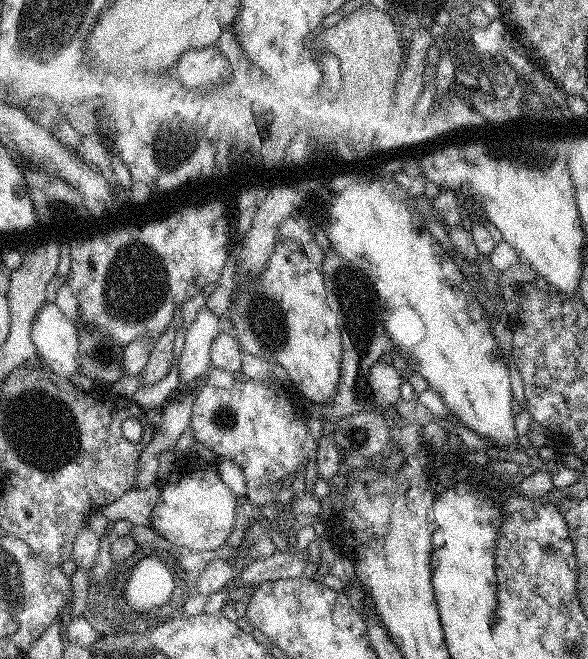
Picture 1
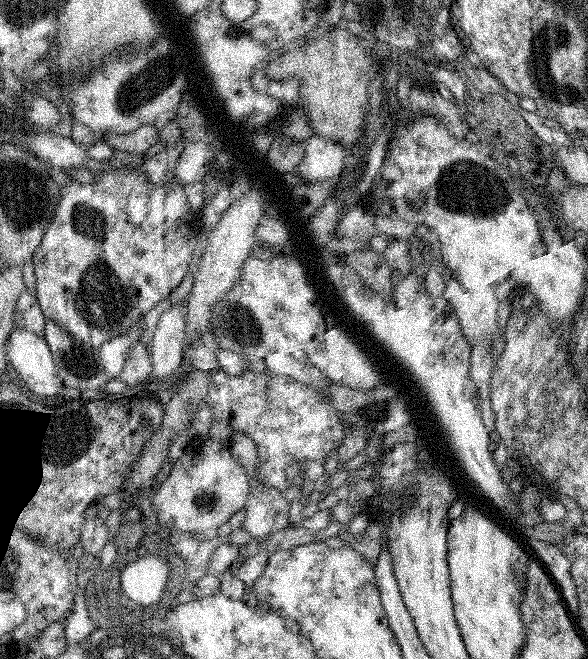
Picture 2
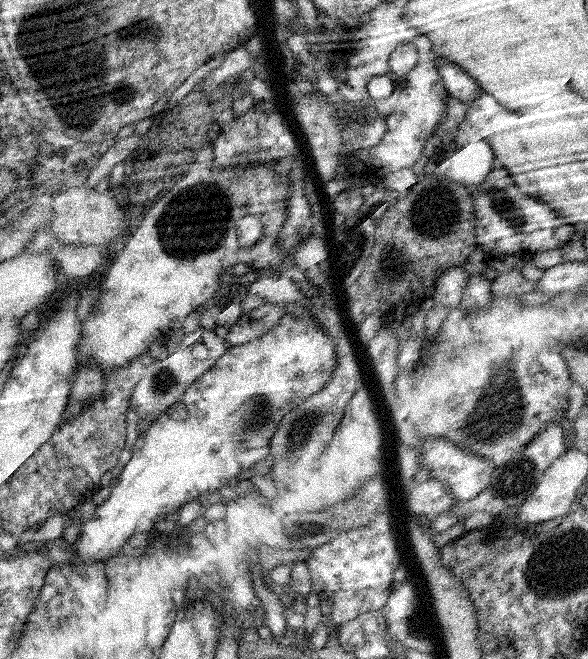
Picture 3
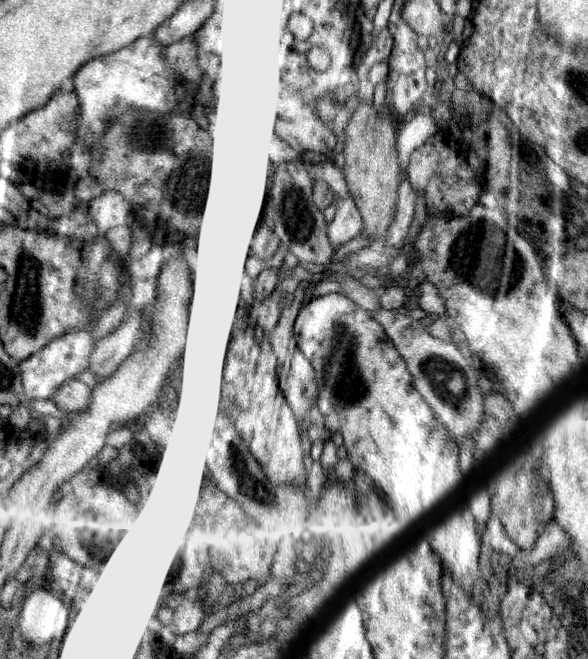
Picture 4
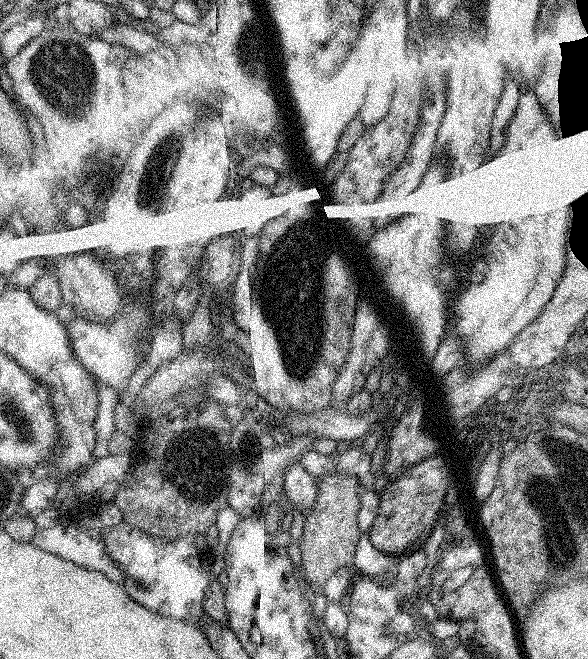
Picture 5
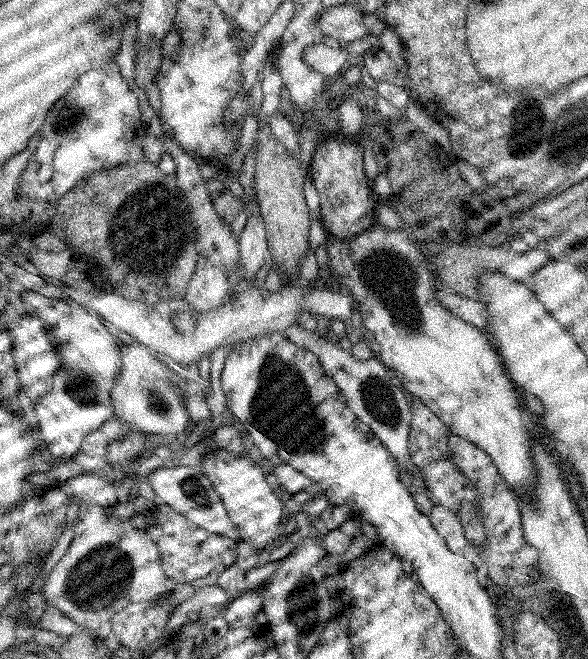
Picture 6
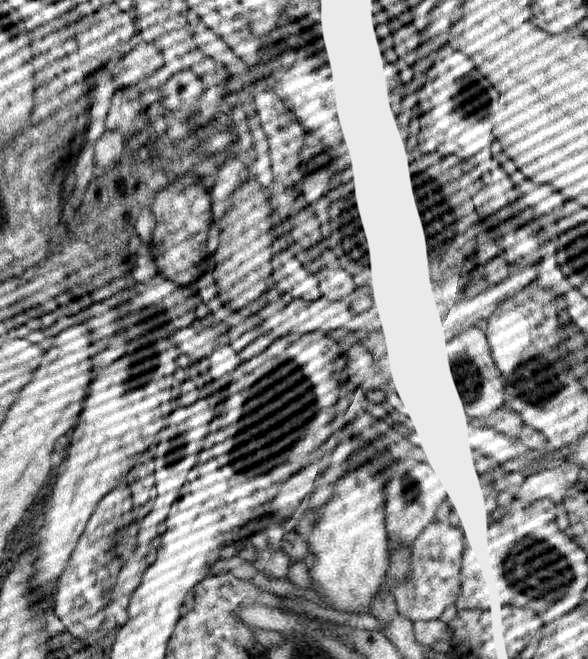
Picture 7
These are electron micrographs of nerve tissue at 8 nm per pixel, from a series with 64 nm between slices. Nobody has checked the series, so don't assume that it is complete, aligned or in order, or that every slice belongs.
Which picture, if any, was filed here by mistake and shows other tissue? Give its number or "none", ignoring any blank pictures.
none

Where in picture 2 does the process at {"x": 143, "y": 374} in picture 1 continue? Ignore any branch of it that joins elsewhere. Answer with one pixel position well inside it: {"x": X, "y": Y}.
{"x": 138, "y": 368}

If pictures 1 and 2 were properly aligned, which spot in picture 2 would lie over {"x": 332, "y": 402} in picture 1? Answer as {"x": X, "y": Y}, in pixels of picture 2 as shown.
{"x": 362, "y": 382}

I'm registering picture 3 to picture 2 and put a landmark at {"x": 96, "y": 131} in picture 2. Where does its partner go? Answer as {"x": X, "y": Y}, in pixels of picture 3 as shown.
{"x": 544, "y": 252}

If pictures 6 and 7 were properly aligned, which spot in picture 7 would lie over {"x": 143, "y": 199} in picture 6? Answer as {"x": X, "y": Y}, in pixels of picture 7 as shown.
{"x": 426, "y": 186}

